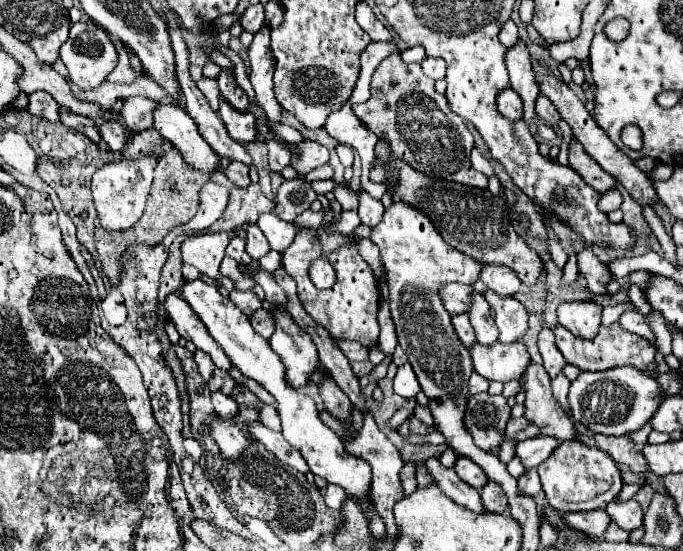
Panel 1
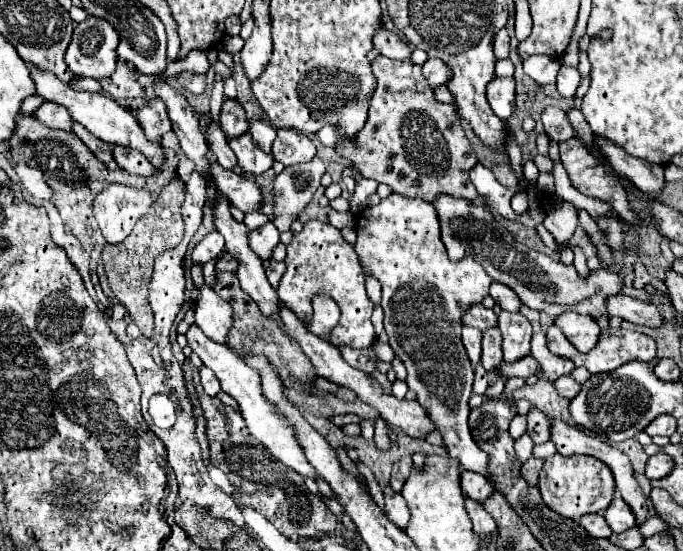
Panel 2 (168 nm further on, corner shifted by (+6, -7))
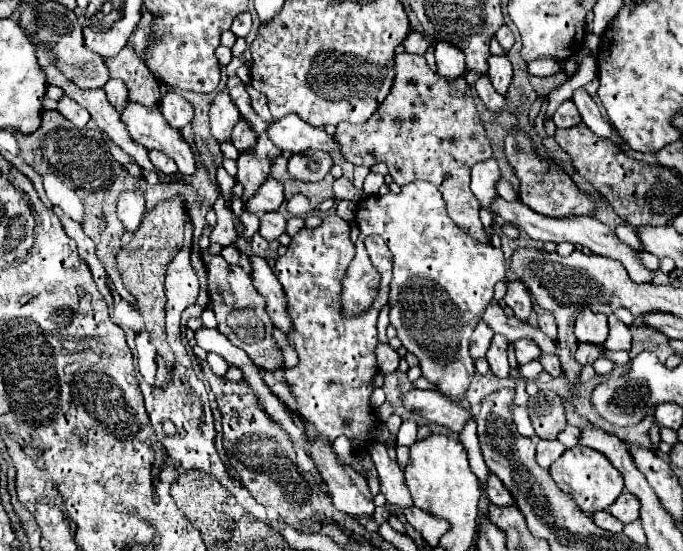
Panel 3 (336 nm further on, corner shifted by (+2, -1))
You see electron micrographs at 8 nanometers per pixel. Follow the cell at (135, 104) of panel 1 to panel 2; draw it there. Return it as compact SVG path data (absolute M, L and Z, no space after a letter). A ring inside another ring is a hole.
M158 98L150 100L144 108L136 110L136 116L150 140L160 140L166 132L172 130L170 118L166 112L166 104L162 104L162 100L158 100Z

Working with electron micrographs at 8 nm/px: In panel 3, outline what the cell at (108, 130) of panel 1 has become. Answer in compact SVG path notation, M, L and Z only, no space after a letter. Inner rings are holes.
M150 150L150 162L154 164L154 168L158 172L164 172L164 174L174 174L178 168L174 166L174 162L166 156L162 156L158 150Z

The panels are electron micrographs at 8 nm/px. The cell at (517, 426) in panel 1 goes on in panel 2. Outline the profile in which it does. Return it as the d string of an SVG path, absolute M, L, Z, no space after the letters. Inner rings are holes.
M534 406L530 408L528 414L528 434L532 436L534 444L542 444L550 440L550 418Z

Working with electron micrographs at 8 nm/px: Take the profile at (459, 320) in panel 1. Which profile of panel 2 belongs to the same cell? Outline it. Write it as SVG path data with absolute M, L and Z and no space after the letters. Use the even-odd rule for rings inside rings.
M470 326L462 328L462 342L466 346L468 358L472 362L472 366L476 366L480 362L480 342L482 342L482 332Z

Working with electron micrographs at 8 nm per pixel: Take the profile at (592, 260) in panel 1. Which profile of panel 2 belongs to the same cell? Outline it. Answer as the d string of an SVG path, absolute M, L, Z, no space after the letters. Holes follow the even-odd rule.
M610 296L606 306L610 316L622 316L632 324L650 328L660 328L664 324L662 312L652 302L642 302L630 296Z

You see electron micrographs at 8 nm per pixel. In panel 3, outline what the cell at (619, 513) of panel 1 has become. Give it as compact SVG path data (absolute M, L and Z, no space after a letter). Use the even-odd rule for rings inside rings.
M624 490L618 500L610 506L610 514L614 518L618 518L622 524L630 524L634 520L638 520L638 510L640 510L640 502L634 494L630 494L628 490Z

